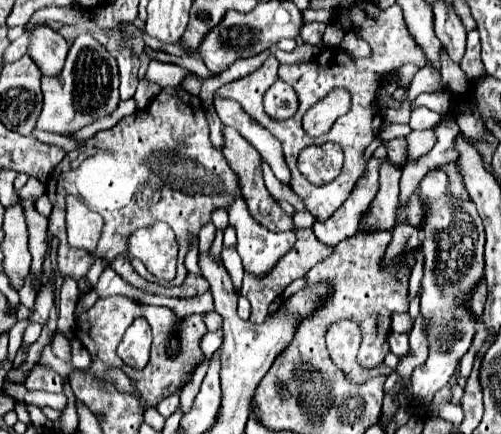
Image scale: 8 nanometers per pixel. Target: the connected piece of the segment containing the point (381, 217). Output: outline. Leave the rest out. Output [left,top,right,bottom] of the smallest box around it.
[357,161,401,233]

